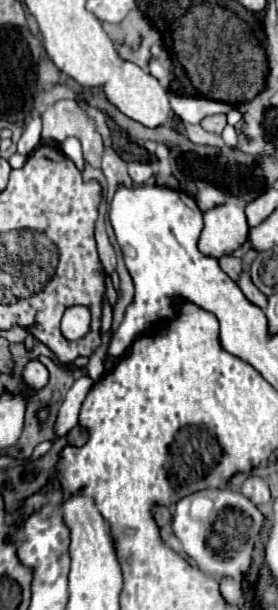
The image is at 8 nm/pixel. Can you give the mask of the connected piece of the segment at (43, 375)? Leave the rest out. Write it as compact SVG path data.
M29 360L25 366L23 366L23 372L21 372L21 380L25 382L25 386L29 390L41 390L47 382L49 382L49 370L39 362L39 360Z

